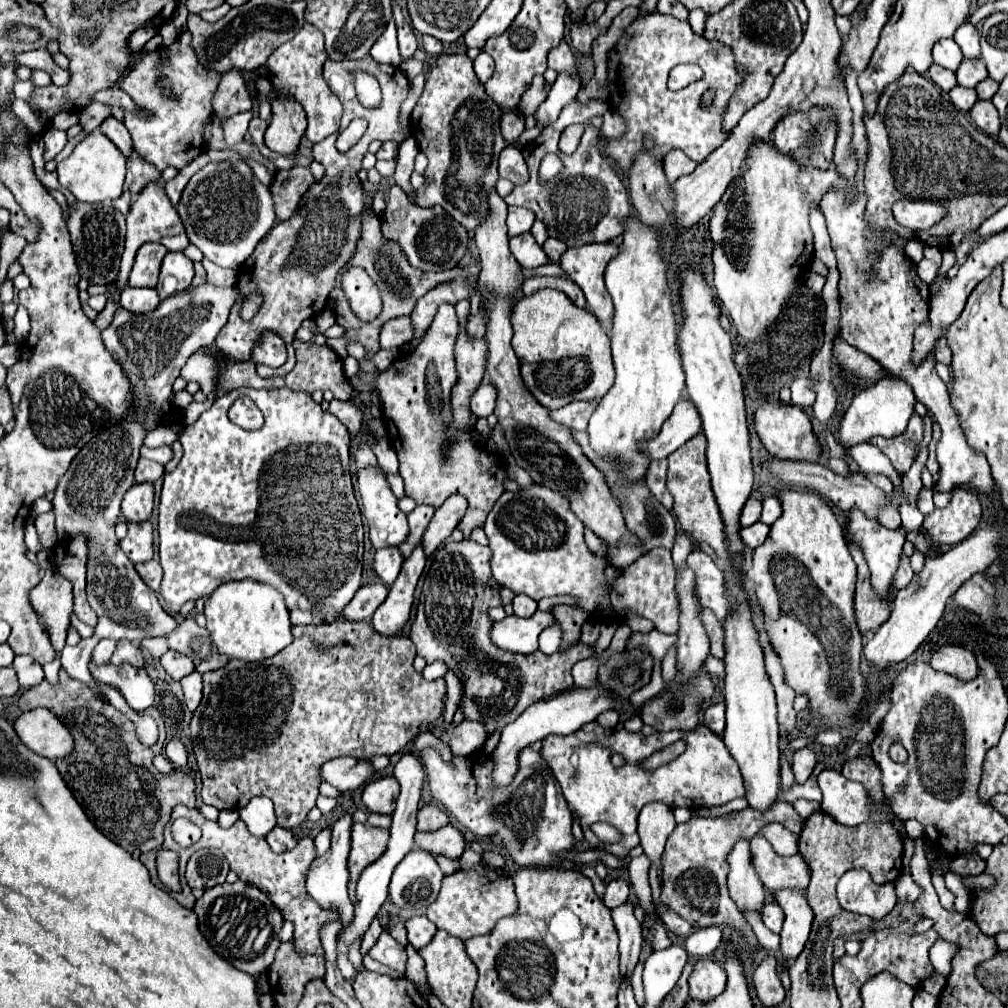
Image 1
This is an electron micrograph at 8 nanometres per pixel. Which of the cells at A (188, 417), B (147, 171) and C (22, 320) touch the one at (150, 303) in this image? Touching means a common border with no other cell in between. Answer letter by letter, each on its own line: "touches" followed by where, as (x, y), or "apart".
A: apart
B: apart
C: apart

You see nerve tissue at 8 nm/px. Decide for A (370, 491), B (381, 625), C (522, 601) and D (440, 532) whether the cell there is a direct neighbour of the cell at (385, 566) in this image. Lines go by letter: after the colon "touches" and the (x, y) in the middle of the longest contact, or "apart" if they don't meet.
A: touches (387, 546)
B: touches (398, 573)
C: apart
D: apart

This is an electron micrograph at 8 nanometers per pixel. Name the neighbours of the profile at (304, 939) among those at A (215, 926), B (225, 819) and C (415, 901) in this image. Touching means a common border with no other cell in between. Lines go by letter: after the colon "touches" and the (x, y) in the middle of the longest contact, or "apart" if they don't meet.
A: touches (267, 894)
B: touches (226, 828)
C: apart

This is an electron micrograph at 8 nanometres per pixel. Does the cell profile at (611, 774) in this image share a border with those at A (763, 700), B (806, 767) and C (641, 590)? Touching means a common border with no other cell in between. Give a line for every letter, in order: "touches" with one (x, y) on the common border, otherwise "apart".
A: touches (736, 764)
B: apart
C: apart

